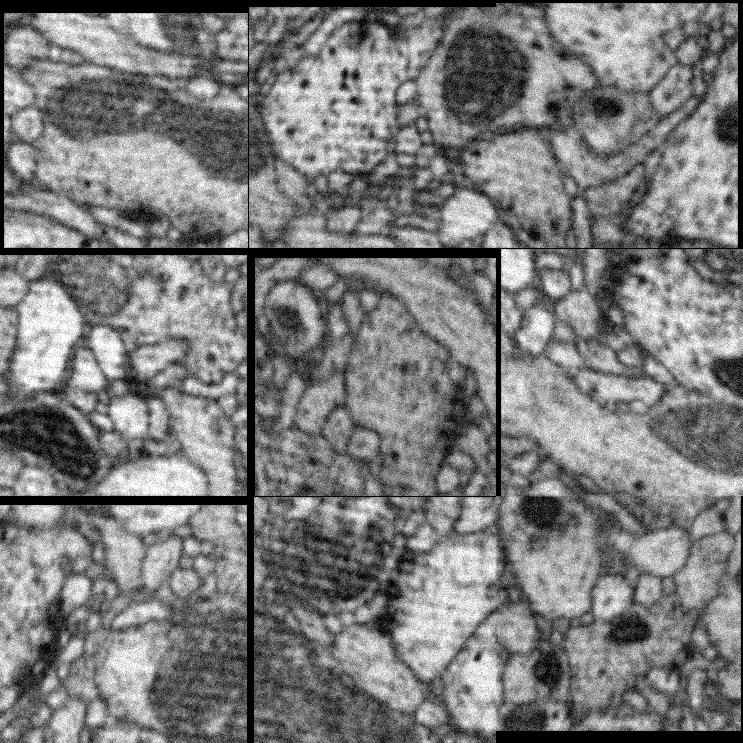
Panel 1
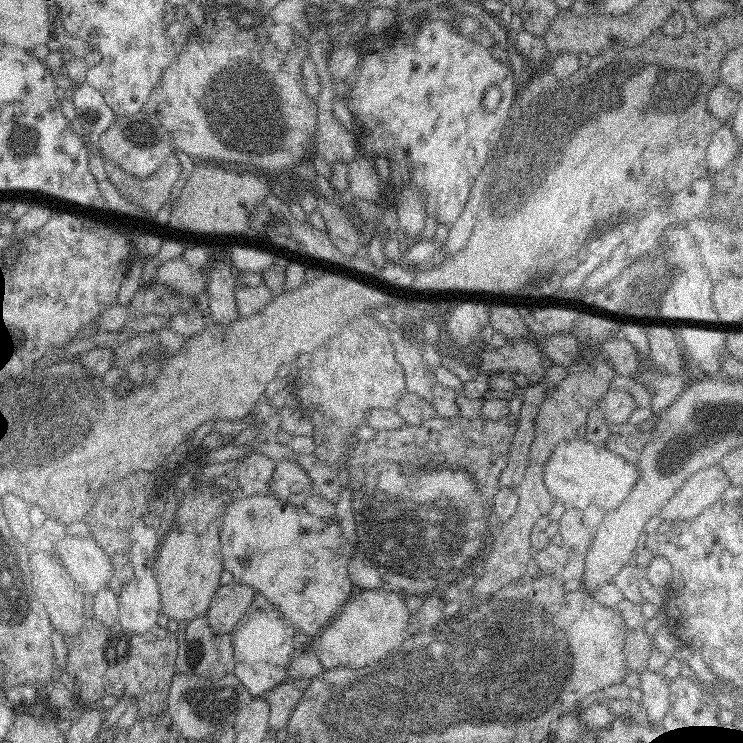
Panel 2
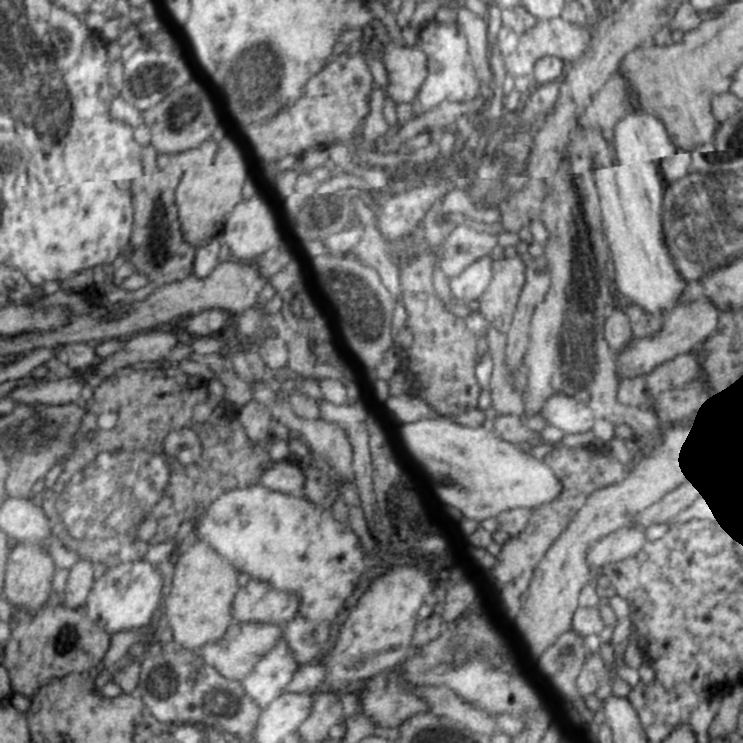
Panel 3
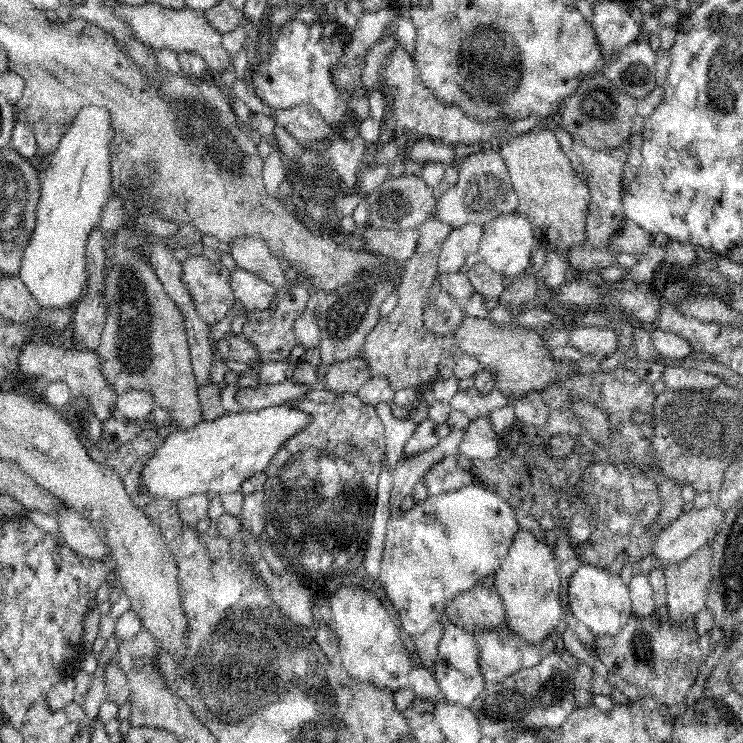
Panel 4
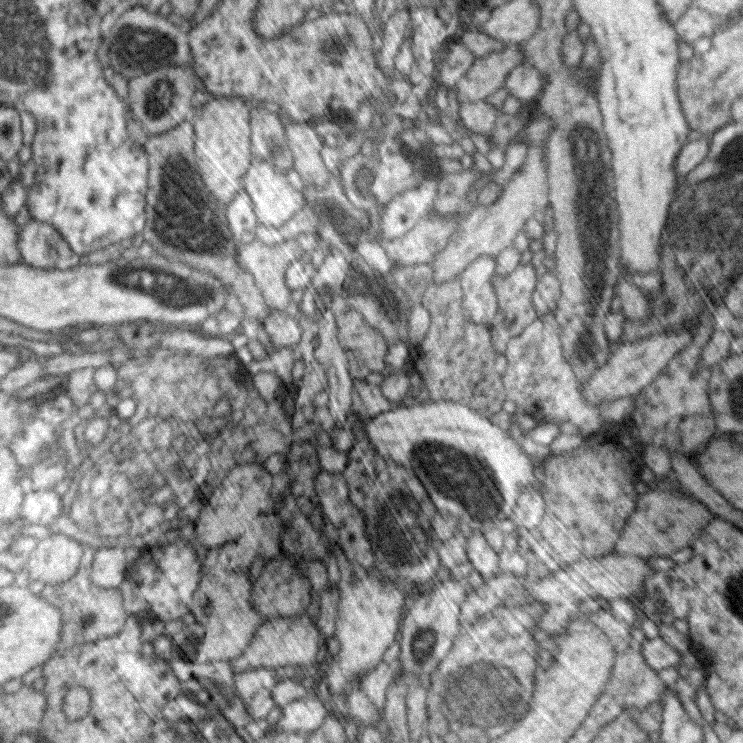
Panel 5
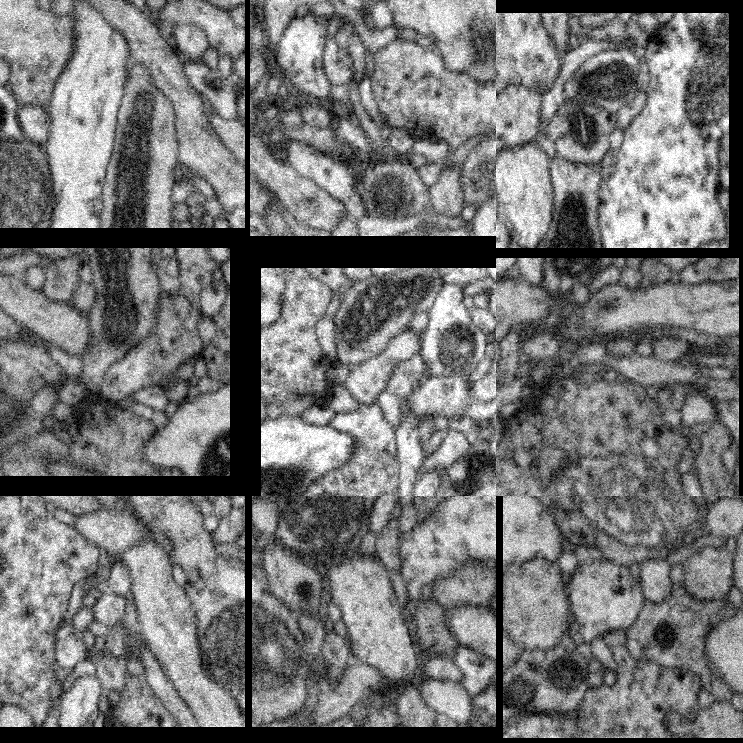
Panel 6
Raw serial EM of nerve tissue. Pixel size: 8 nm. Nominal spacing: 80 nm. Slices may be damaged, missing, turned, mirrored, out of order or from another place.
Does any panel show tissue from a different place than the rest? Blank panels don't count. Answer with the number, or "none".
none

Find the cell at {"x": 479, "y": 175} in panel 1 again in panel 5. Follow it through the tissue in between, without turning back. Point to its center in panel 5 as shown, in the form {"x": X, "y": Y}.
{"x": 222, "y": 133}

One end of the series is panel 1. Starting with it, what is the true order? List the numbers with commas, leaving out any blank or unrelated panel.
1, 2, 4, 3, 6, 5

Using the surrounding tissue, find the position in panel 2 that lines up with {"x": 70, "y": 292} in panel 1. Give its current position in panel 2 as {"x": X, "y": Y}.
{"x": 672, "y": 302}

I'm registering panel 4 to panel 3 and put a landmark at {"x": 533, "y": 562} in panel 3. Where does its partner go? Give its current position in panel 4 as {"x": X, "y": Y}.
{"x": 176, "y": 553}

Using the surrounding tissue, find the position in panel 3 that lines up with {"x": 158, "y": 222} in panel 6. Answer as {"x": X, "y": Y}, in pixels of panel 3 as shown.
{"x": 552, "y": 252}

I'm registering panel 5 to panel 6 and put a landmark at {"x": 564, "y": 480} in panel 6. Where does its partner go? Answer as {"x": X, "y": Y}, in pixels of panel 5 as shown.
{"x": 194, "y": 449}

